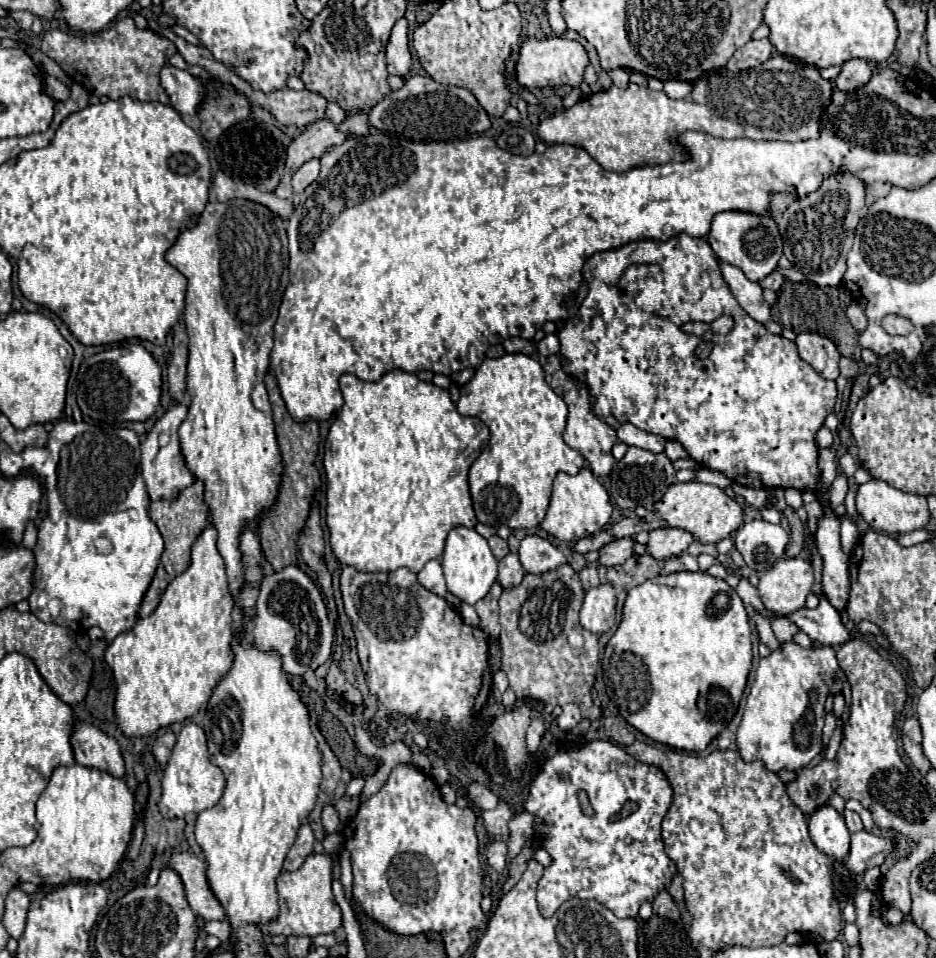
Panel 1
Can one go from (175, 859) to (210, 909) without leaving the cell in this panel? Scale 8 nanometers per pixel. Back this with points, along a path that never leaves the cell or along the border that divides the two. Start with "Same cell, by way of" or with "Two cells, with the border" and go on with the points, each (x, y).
Same cell, by way of (190, 886)

